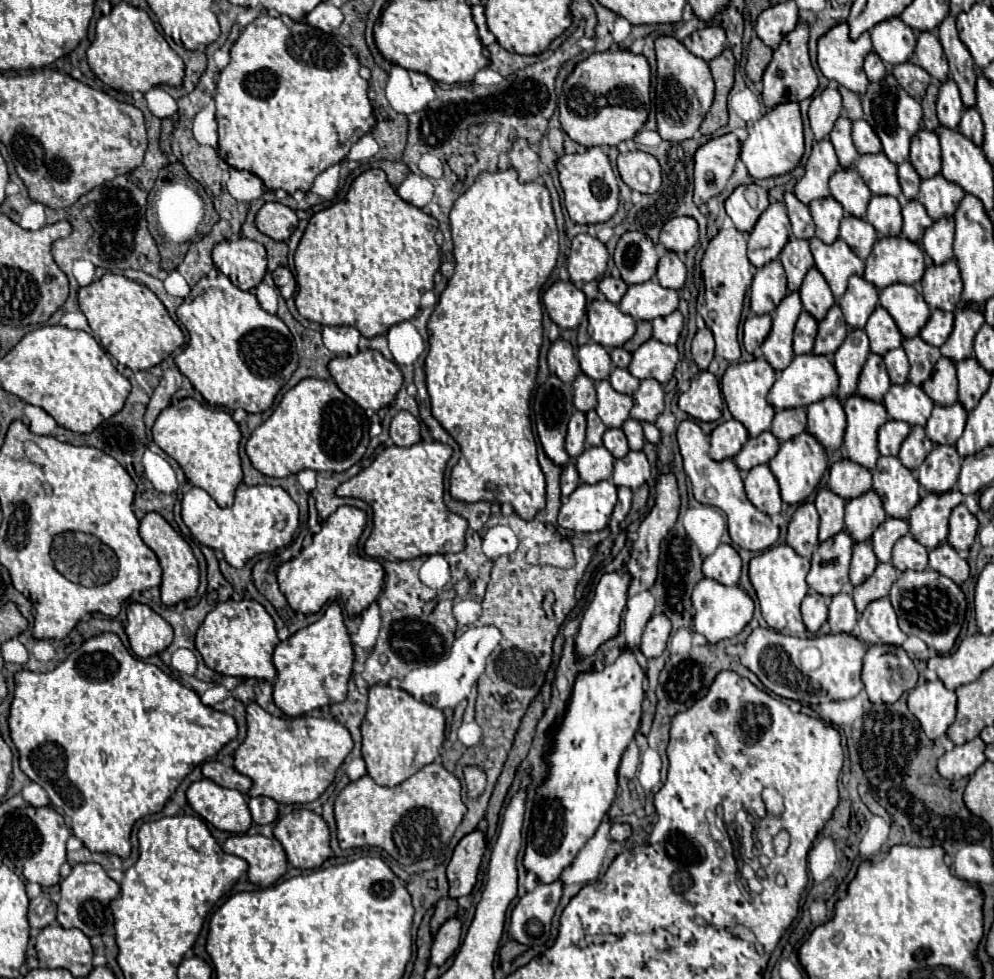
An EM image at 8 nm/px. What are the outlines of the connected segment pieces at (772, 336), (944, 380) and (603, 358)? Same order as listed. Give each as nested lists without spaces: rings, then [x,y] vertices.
[[[789,290],[777,304],[773,314],[773,326],[765,342],[761,344],[765,360],[779,372],[793,360],[793,328],[801,314],[801,298],[797,290]]]
[[[941,356],[935,372],[923,382],[923,390],[937,404],[953,404],[957,400],[955,362],[949,362],[949,358]]]
[[[587,342],[587,344],[579,346],[577,348],[577,360],[579,360],[581,372],[595,382],[609,378],[611,368],[613,368],[609,352],[597,342]]]

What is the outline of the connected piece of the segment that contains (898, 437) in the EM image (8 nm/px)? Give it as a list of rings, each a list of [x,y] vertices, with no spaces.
[[[887,420],[881,428],[879,428],[879,452],[883,456],[897,456],[901,442],[907,438],[911,426],[907,422],[893,422]]]

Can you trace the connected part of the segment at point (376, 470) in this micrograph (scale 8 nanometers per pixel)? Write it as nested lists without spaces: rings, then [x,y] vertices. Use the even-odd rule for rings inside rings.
[[[417,442],[409,448],[391,446],[385,448],[365,470],[357,476],[343,482],[335,494],[337,496],[351,496],[367,502],[373,510],[373,530],[365,542],[365,554],[369,558],[385,558],[385,560],[413,560],[419,556],[429,554],[447,554],[447,552],[461,552],[465,548],[465,532],[467,520],[449,512],[443,504],[443,476],[445,466],[451,458],[451,448],[441,442]]]

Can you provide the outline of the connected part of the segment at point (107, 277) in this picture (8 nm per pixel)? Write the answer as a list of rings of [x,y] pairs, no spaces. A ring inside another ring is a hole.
[[[103,274],[89,286],[79,288],[79,308],[99,344],[133,372],[157,366],[185,342],[183,330],[171,320],[161,300],[147,286],[119,274]]]

